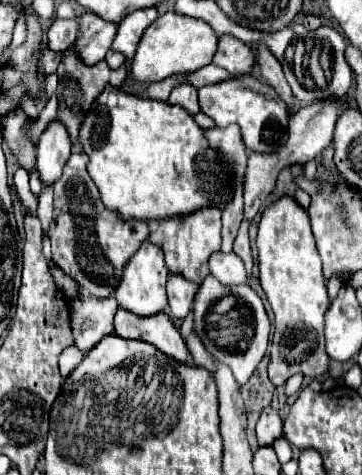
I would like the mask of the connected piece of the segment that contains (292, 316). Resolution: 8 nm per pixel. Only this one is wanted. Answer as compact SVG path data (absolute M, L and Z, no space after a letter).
M290 197L272 203L262 215L256 243L260 255L260 285L276 317L268 377L276 387L284 385L296 373L322 377L330 369L330 357L324 351L324 315L330 299L306 209Z

